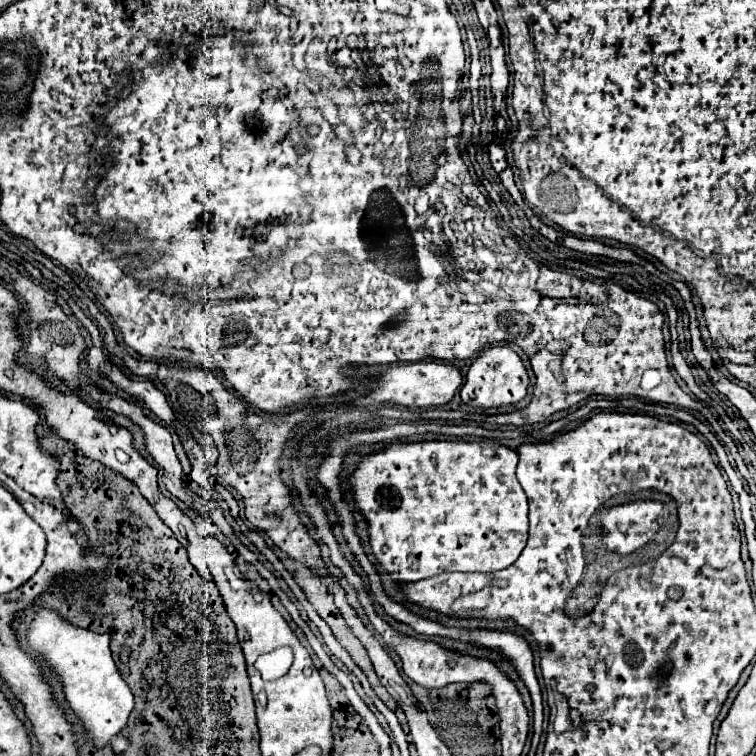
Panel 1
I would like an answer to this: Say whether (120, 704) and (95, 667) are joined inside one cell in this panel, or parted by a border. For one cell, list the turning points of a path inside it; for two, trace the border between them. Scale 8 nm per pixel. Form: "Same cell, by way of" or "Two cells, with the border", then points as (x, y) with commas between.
Same cell, by way of (105, 691)

